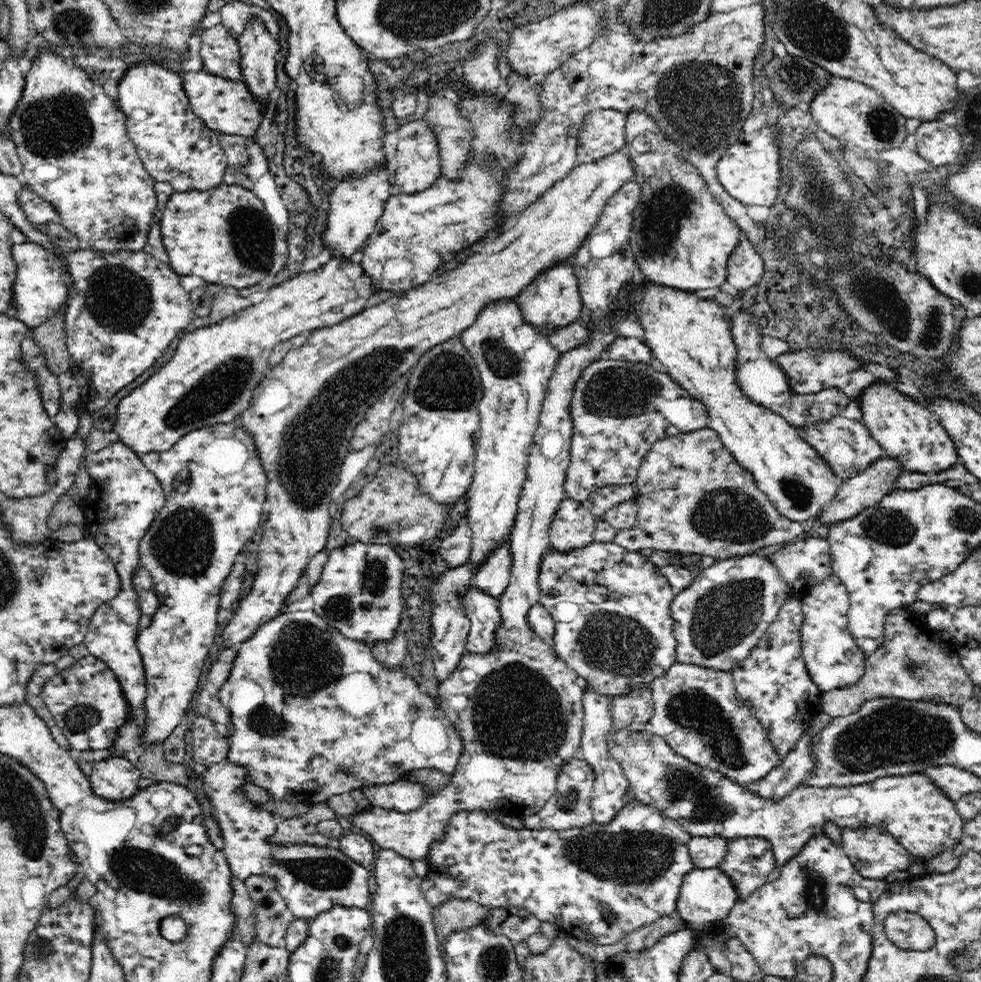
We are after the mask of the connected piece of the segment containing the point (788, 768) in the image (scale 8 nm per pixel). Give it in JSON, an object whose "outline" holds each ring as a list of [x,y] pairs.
{"outline":[[[825,713],[814,718],[812,728],[801,738],[800,744],[790,754],[782,757],[772,770],[768,770],[766,776],[748,783],[747,788],[764,798],[784,798],[794,788],[805,785],[812,770],[812,757],[808,753],[808,736],[826,726],[829,718]]]}

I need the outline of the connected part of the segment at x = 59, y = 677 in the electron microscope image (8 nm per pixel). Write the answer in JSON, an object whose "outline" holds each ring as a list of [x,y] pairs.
{"outline":[[[92,654],[76,660],[70,668],[58,671],[43,687],[41,695],[59,729],[76,751],[113,748],[119,732],[136,720],[116,672],[110,664]]]}

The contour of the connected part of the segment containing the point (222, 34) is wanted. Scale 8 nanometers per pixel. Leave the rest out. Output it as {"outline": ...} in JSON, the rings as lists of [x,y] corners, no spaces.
{"outline":[[[220,23],[201,34],[200,54],[207,72],[231,81],[243,79],[239,40]]]}

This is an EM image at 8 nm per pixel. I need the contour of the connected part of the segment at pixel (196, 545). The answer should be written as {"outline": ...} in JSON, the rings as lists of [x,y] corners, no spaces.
{"outline":[[[216,422],[183,434],[170,450],[140,454],[144,464],[162,485],[165,502],[140,543],[140,566],[152,577],[155,593],[160,598],[159,611],[151,625],[140,631],[138,644],[144,657],[148,692],[145,698],[146,722],[138,742],[145,749],[161,745],[185,721],[192,696],[198,688],[204,662],[216,638],[219,596],[229,575],[234,558],[256,532],[262,520],[262,507],[267,496],[268,477],[261,461],[255,438],[244,425]]]}

